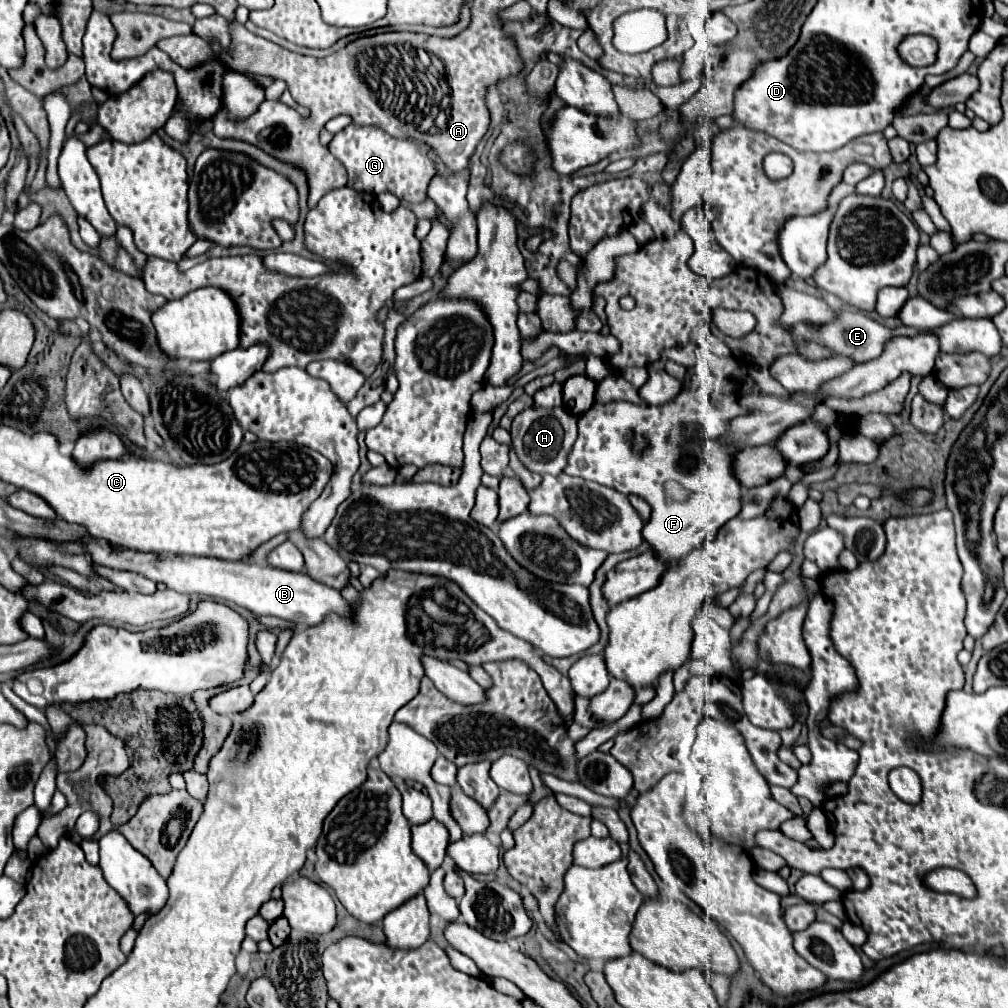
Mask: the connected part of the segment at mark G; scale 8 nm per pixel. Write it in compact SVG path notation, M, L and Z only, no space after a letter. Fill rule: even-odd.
M350 124L334 136L328 148L344 164L350 188L364 190L370 194L390 192L410 204L420 204L428 198L430 180L436 176L436 164L414 142L392 138L378 126Z

